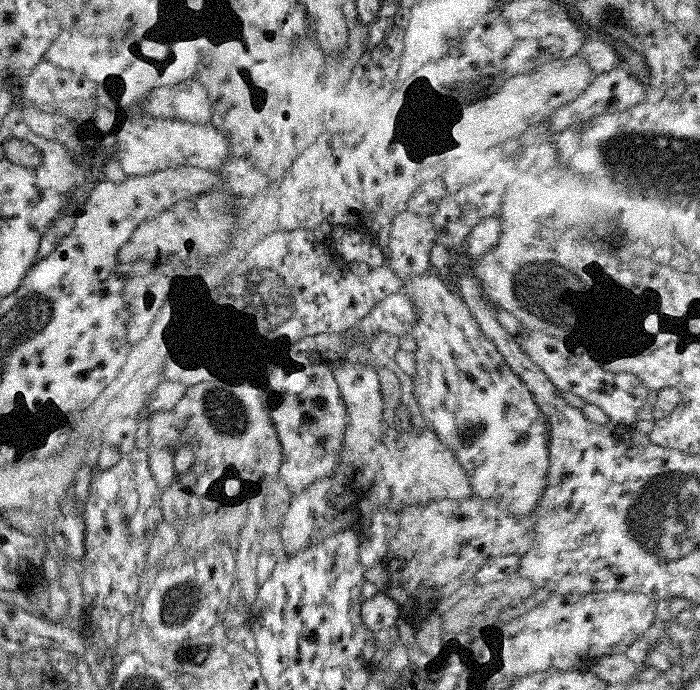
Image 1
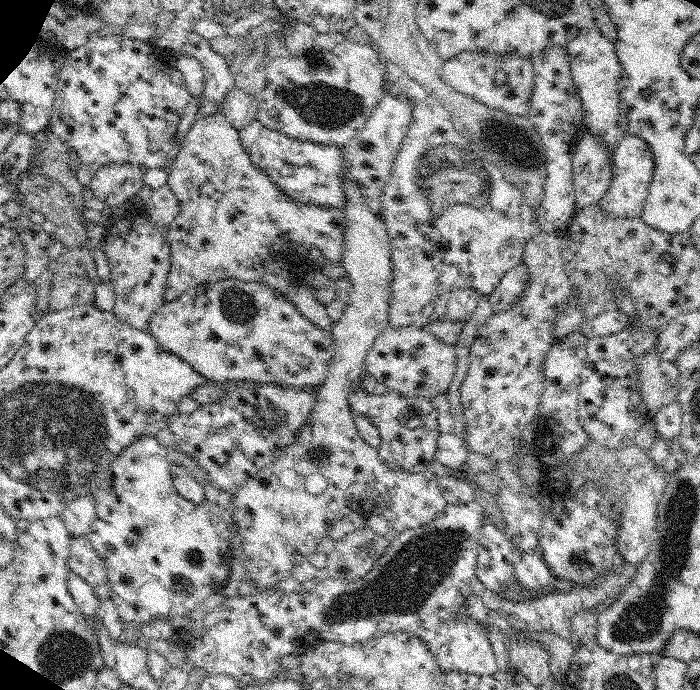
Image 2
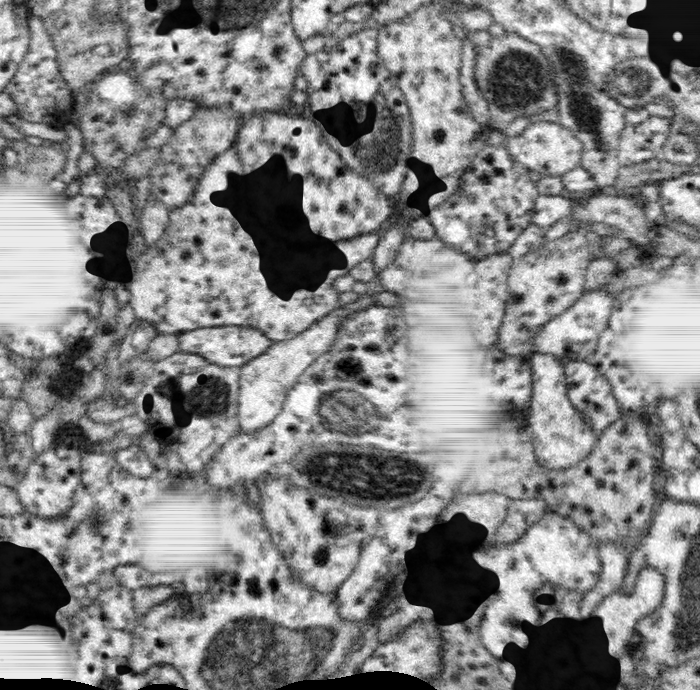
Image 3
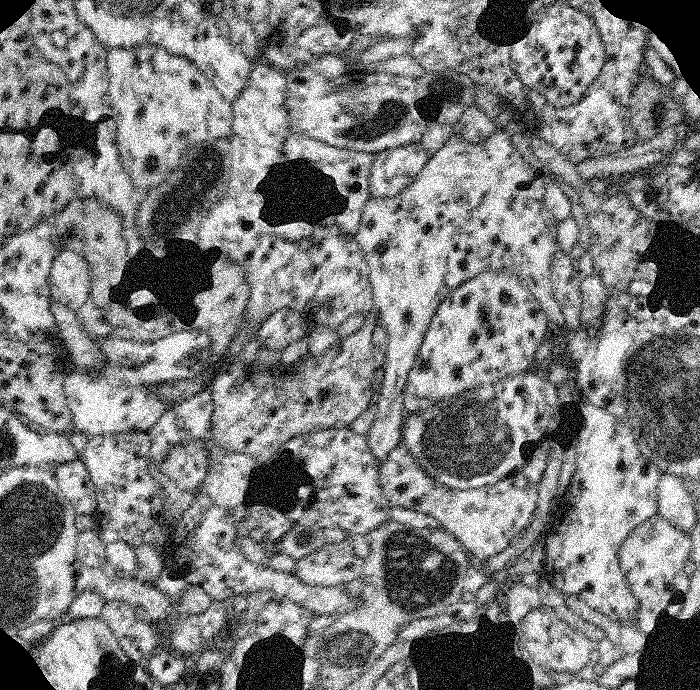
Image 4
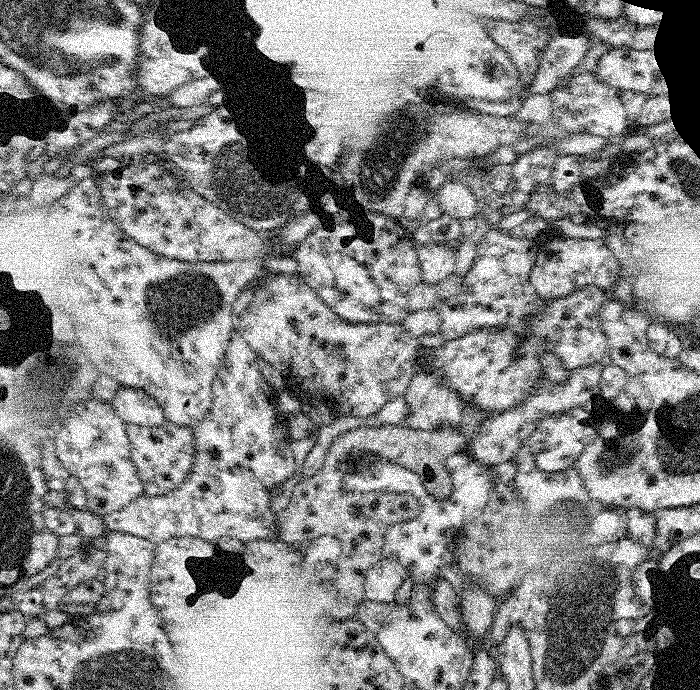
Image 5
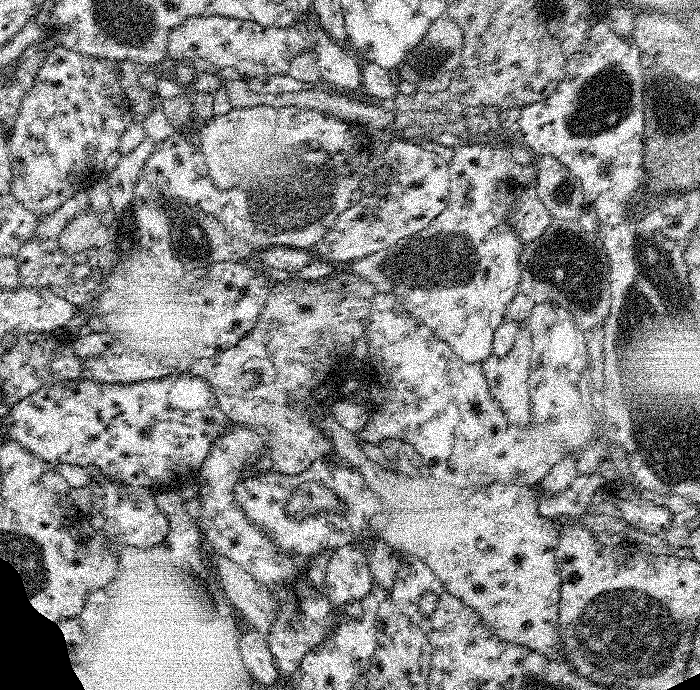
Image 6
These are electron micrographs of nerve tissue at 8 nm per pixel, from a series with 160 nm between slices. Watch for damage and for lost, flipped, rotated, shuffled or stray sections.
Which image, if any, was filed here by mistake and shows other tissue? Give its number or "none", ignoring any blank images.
none

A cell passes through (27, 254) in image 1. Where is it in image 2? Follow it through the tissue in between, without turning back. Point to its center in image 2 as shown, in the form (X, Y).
(658, 17)

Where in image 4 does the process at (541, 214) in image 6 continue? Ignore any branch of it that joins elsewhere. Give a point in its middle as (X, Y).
(474, 127)

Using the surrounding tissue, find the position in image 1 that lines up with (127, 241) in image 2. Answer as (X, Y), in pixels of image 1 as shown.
(432, 567)

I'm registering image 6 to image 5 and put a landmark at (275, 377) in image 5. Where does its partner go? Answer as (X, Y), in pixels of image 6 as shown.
(349, 340)

